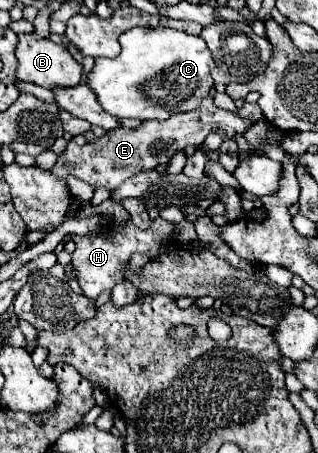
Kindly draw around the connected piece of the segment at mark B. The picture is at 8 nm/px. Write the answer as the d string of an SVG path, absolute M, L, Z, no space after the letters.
M20 34L18 38L20 38L20 42L16 48L16 58L18 58L16 76L22 82L32 82L32 84L48 88L48 90L54 90L58 86L72 88L82 82L82 64L76 62L72 58L72 54L68 54L60 44L54 44L52 40L38 38L34 34Z

